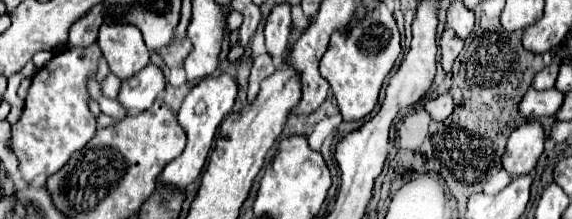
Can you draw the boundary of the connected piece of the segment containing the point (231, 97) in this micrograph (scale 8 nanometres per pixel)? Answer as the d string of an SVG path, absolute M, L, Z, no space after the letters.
M223 73L219 77L207 77L189 91L189 95L185 97L185 101L183 101L179 113L177 113L179 125L183 127L183 131L187 135L187 147L177 159L173 159L159 173L157 185L169 185L169 187L173 187L177 191L185 191L185 187L199 177L199 173L203 171L203 165L207 161L209 149L213 145L217 127L221 125L223 117L231 111L231 107L235 103L235 95L237 95L237 81L227 73Z

